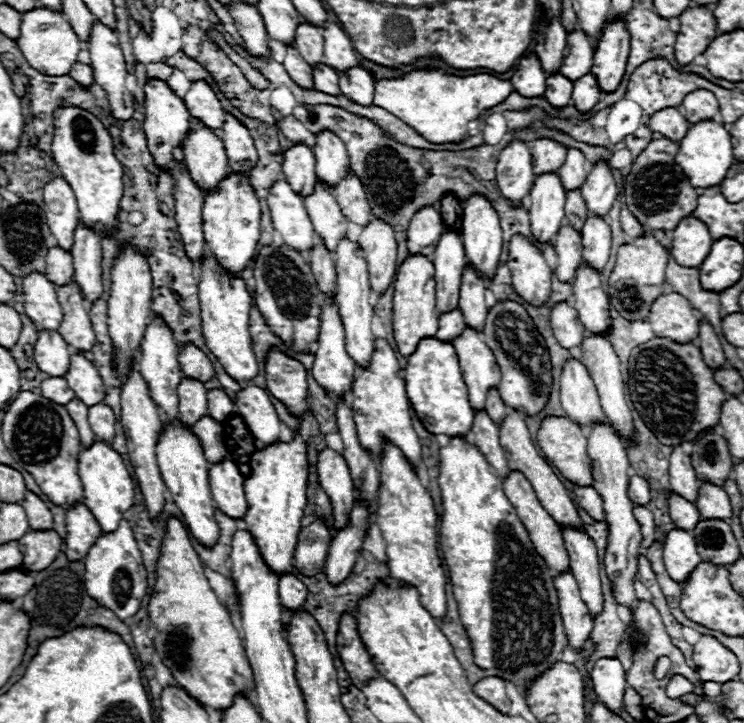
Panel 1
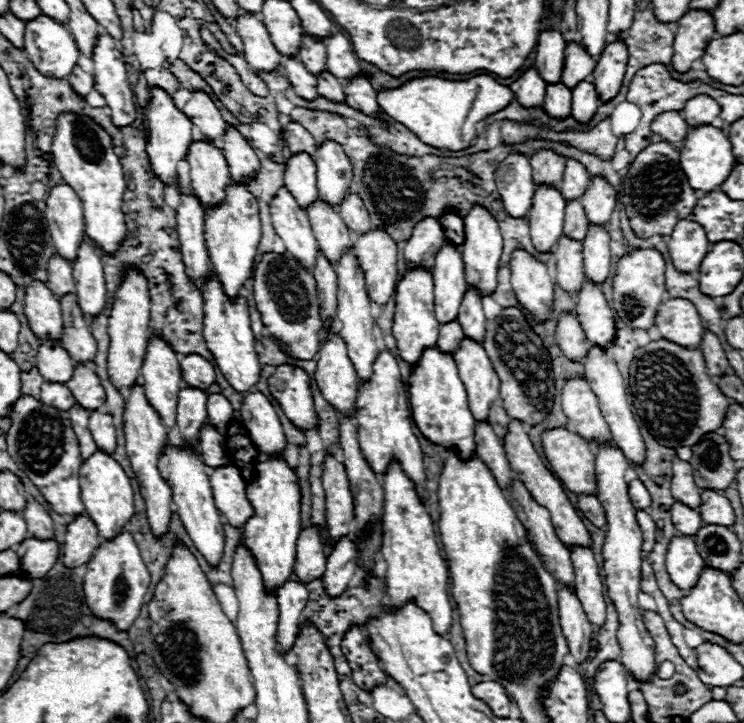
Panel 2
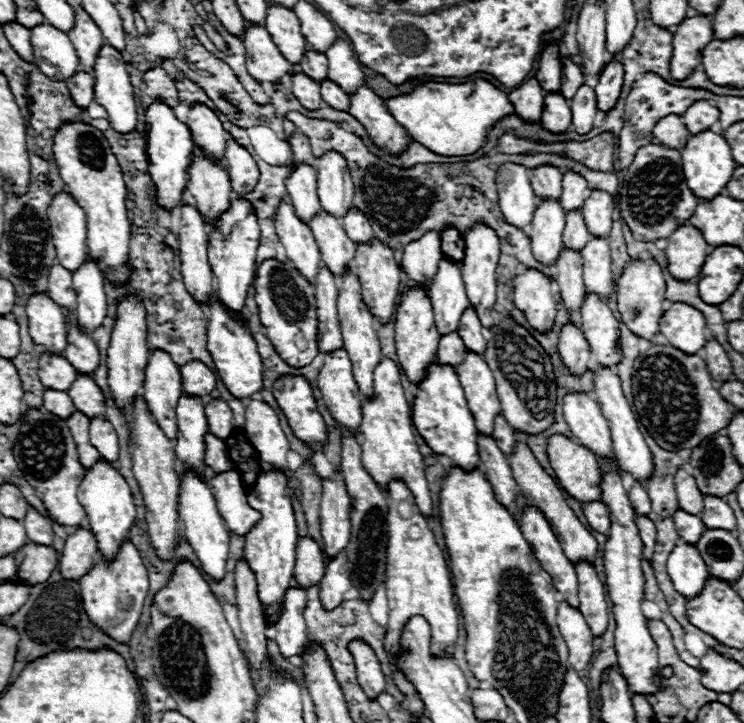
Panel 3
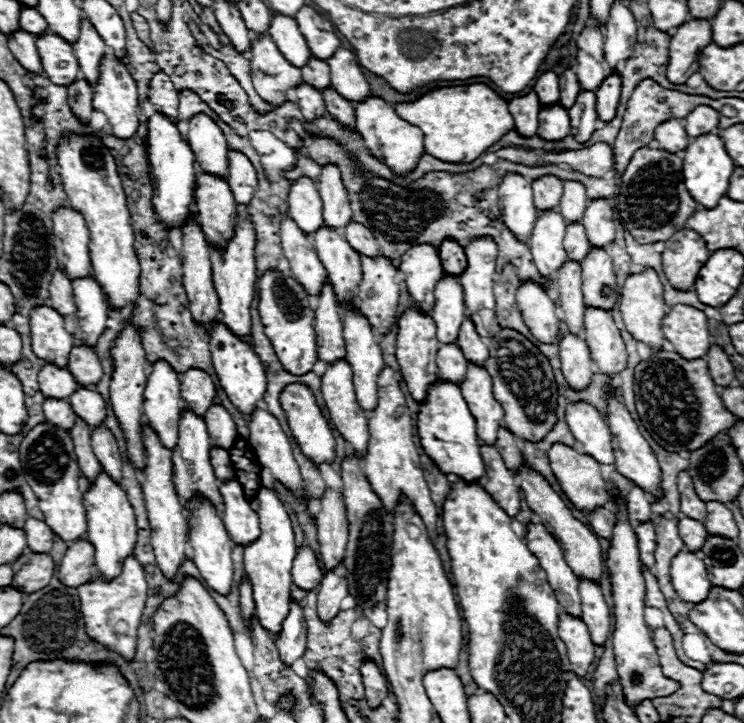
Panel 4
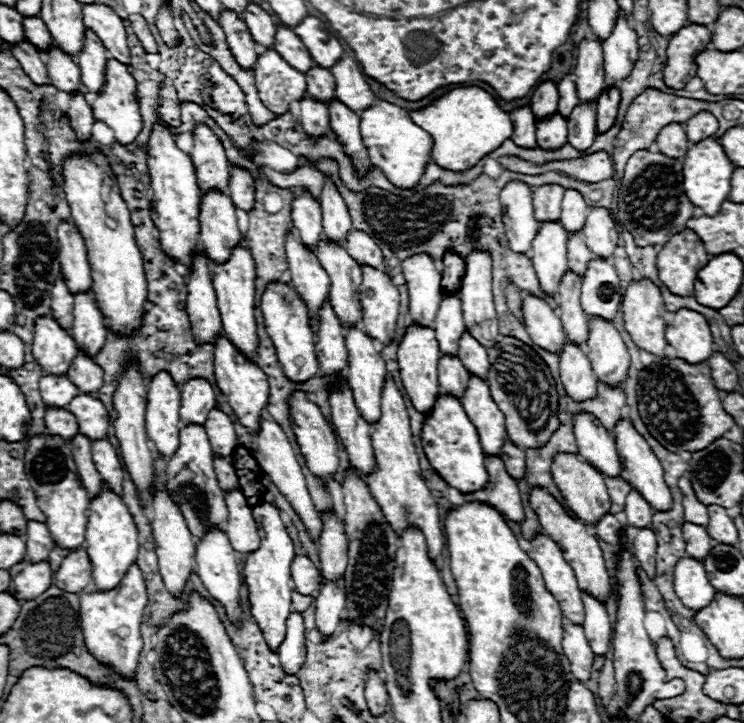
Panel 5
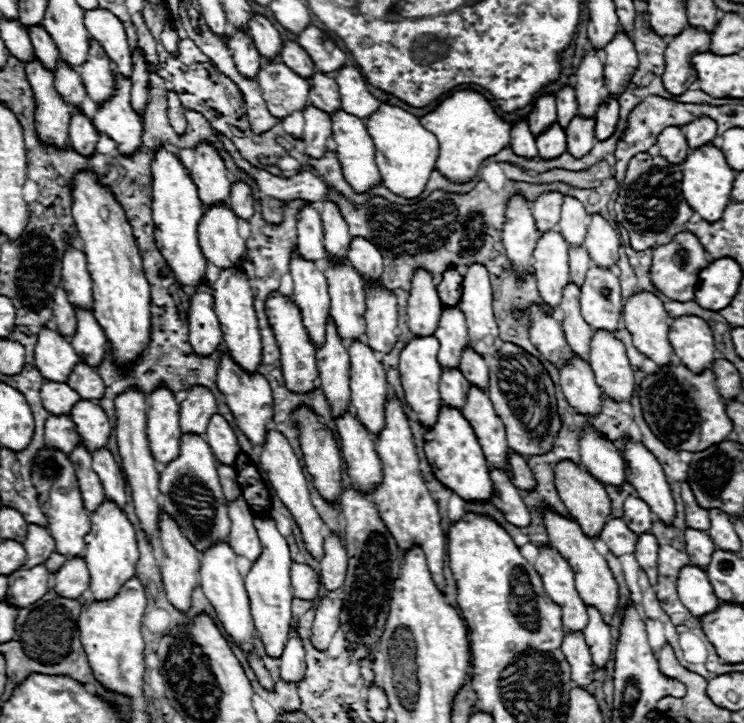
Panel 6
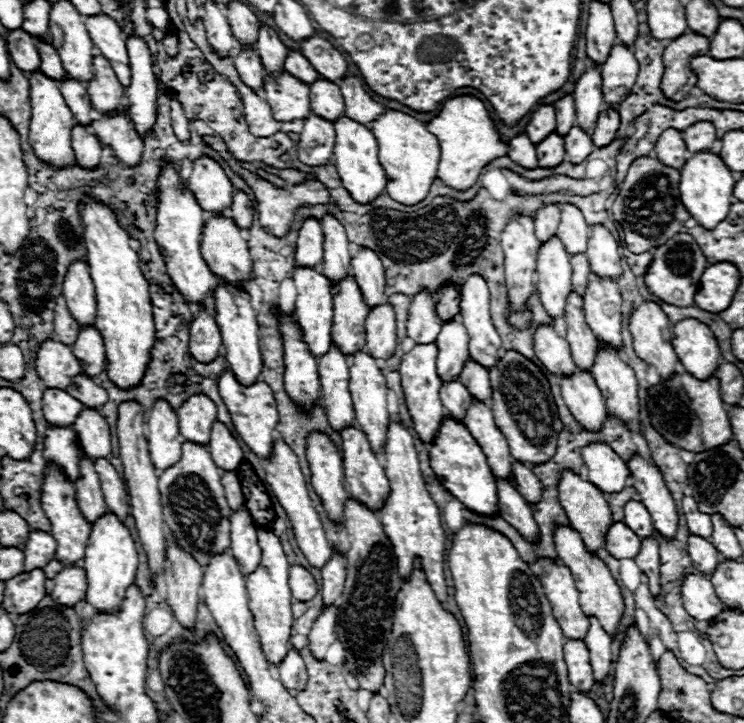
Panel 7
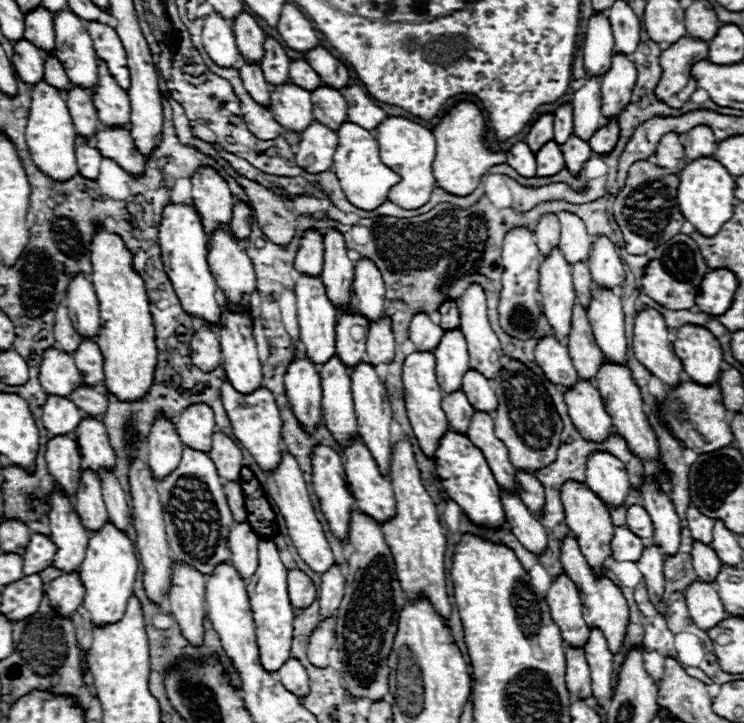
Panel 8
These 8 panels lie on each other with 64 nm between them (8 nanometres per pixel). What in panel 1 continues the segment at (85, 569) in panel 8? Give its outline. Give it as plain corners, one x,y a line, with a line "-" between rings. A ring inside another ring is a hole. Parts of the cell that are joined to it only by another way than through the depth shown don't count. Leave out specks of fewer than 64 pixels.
94,440
90,448
80,446
78,458
78,474
84,486
84,504
96,516
102,532
112,532
118,528
118,522
124,518
128,508
134,504
134,482
132,476
122,462
122,456
106,442

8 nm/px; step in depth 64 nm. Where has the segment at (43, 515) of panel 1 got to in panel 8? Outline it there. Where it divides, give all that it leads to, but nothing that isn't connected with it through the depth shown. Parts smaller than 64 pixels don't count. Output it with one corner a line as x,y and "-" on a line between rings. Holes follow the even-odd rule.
32,534
30,544
24,552
24,574
42,572
46,566
52,564
54,554
56,554
56,544
48,536

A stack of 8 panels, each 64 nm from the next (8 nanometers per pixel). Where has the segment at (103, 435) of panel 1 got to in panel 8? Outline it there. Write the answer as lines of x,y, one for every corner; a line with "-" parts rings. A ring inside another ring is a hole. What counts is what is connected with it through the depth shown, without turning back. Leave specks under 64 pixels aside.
102,468
98,474
100,474
100,482
102,482
102,496
104,496
104,502
108,508
108,516
120,530
126,532
126,526
132,520
130,508
126,502
126,494
112,472

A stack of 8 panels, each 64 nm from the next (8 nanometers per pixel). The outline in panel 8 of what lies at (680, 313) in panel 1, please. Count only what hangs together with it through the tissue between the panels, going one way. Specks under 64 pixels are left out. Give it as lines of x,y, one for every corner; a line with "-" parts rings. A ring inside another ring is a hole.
684,324
676,330
674,352
682,360
684,372
698,384
712,384
718,380
724,366
722,348
706,328

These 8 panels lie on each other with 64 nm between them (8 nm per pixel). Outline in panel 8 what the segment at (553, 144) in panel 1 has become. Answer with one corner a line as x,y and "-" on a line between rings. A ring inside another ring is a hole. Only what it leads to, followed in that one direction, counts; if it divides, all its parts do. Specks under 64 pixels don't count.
544,214
536,226
536,234
534,234
536,246
540,248
540,254
546,256
554,246
558,246
560,240
560,224
558,224
558,216
556,214

